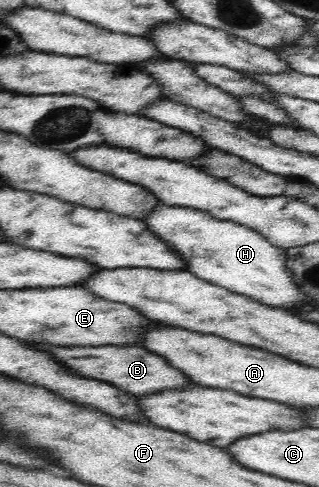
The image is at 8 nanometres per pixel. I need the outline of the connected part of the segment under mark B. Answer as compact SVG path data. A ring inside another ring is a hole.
M46 347L46 351L54 353L58 359L62 359L72 371L78 371L82 375L90 375L94 379L106 379L108 383L114 383L120 389L126 389L138 397L150 397L162 391L186 391L198 387L192 379L188 379L180 369L172 367L164 357L140 349L140 347L76 347L76 349L60 349L60 347Z

